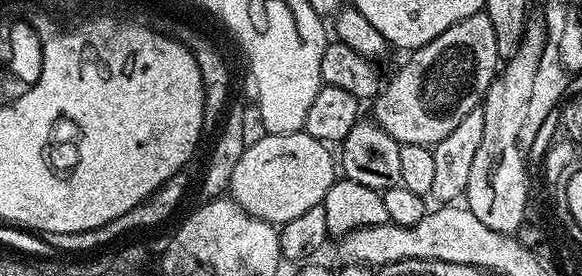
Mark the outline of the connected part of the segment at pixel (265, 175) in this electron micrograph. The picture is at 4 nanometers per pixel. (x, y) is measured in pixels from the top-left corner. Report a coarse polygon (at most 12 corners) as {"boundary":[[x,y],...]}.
{"boundary":[[269,133],[245,148],[231,200],[282,227],[338,180],[325,142]]}

